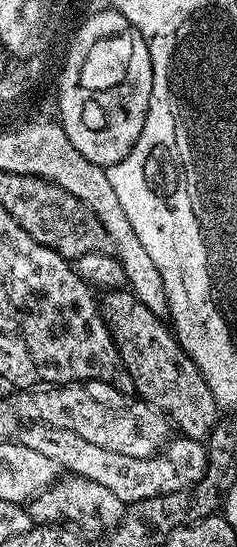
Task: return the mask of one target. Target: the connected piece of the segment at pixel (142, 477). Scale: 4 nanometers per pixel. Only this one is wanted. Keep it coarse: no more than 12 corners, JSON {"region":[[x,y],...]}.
{"region":[[31,424],[23,444],[126,504],[197,484],[207,448],[179,436],[152,458]]}

